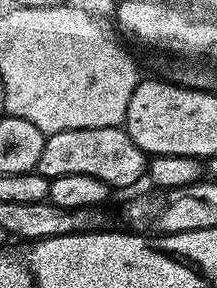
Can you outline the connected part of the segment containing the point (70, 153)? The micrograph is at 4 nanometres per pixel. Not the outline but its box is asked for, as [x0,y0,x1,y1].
[38,126,149,189]

